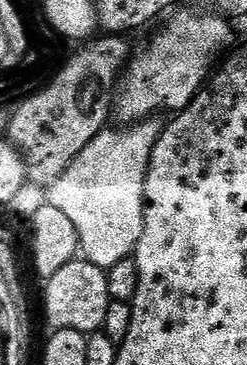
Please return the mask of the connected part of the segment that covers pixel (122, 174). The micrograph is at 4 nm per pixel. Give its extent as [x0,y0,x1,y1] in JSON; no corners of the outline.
[49,119,163,268]

